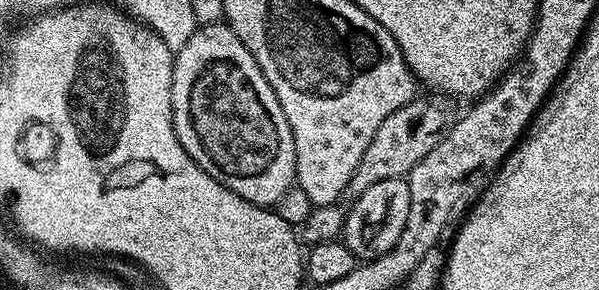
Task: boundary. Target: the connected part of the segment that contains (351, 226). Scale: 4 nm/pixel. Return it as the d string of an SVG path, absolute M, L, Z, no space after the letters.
M398 177L386 178L351 201L344 220L342 242L356 255L357 261L376 260L389 252L398 238L402 238L402 230L406 230L406 218L410 218L408 181Z

